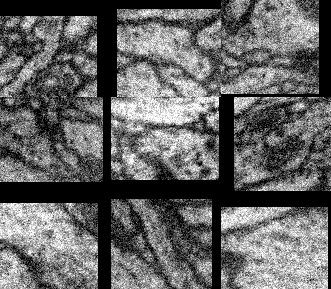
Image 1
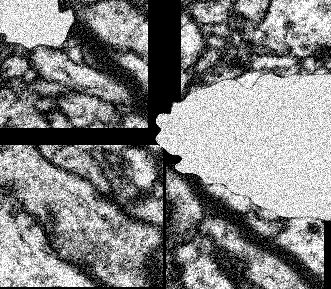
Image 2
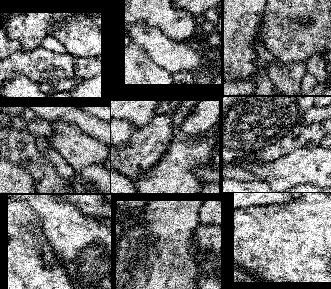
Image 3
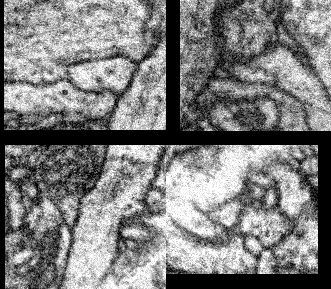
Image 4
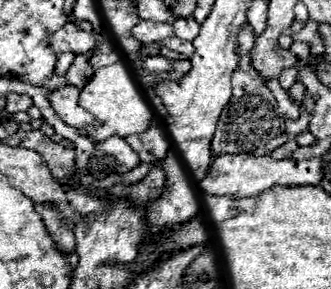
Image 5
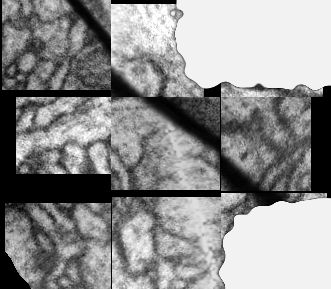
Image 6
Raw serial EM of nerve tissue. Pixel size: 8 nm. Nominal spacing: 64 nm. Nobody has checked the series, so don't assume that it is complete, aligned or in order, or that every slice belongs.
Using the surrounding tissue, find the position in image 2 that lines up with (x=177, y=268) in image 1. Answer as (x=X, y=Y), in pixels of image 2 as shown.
(x=194, y=265)

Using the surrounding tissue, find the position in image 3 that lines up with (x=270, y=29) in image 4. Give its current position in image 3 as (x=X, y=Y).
(x=79, y=264)

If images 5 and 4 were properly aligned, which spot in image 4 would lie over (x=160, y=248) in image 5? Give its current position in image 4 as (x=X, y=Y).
(x=195, y=25)

